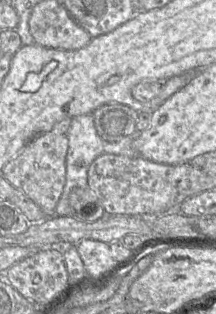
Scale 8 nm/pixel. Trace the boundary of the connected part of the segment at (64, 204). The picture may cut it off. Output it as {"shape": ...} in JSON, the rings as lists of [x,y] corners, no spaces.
{"shape":[[[84,114],[73,117],[68,130],[68,152],[66,156],[66,180],[63,192],[55,208],[56,216],[67,216],[69,208],[69,194],[76,187],[86,188],[88,168],[90,164],[102,154],[119,156],[139,156],[133,149],[133,142],[140,136],[141,131],[136,130],[132,134],[117,142],[103,140],[96,131],[92,114]]]}

